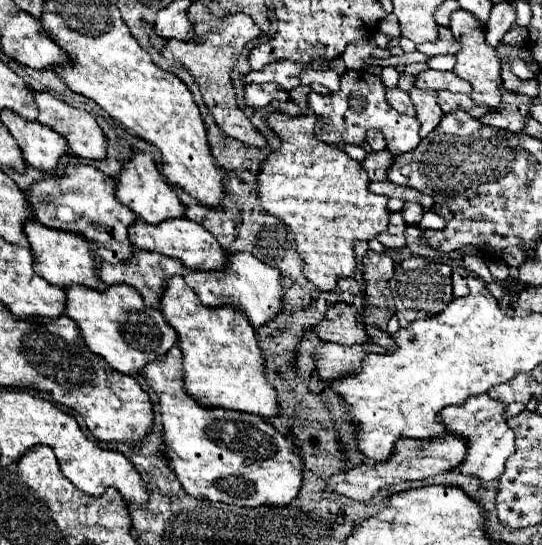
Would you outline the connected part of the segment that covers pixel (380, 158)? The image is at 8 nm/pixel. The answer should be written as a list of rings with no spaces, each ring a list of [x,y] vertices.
[[[370,151],[366,155],[366,159],[362,161],[362,169],[368,173],[370,181],[384,181],[386,179],[386,167],[390,167],[392,163],[392,155],[388,151]]]

